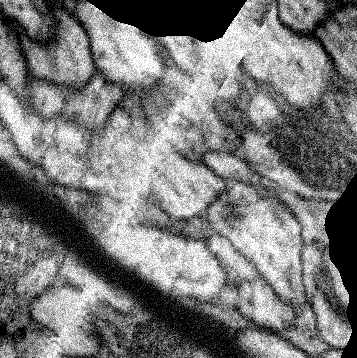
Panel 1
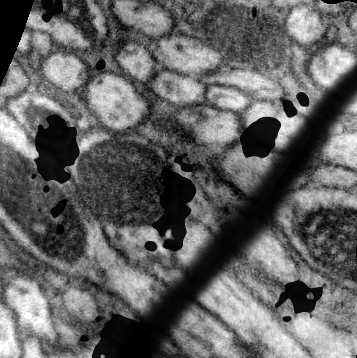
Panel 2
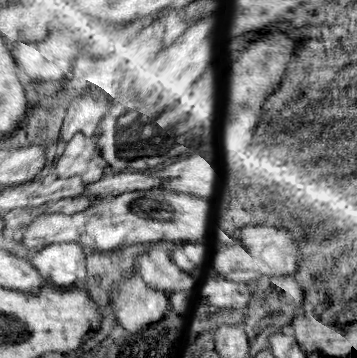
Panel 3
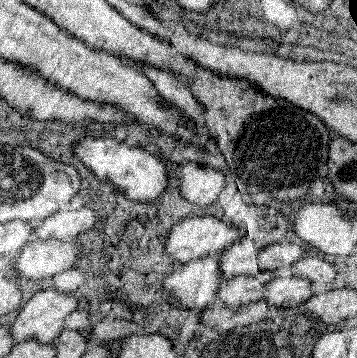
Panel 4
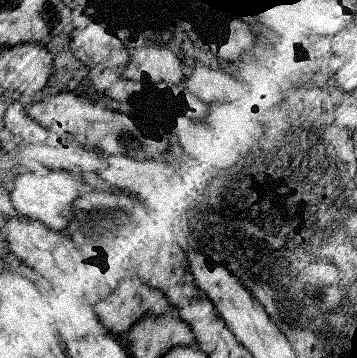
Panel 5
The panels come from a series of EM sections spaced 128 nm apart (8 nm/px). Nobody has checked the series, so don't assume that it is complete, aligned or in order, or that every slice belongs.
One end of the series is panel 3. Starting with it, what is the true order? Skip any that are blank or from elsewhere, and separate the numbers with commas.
3, 5, 1, 2, 4

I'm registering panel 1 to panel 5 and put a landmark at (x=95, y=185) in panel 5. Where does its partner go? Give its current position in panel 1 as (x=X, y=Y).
(x=171, y=226)

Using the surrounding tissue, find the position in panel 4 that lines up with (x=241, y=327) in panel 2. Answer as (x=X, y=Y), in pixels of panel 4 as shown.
(x=90, y=65)

